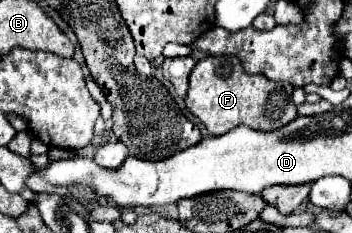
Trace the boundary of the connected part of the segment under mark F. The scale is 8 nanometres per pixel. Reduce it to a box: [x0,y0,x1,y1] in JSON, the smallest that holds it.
[185,56,297,136]

